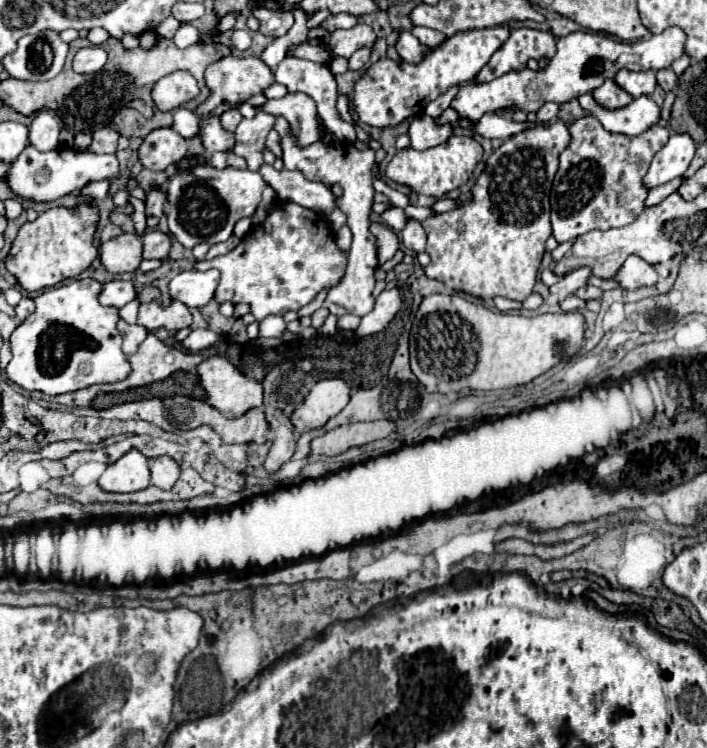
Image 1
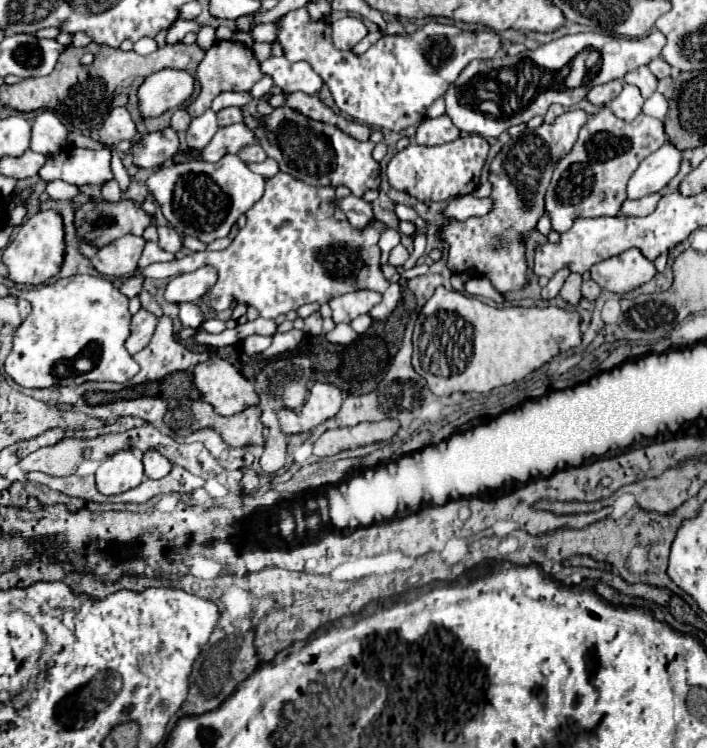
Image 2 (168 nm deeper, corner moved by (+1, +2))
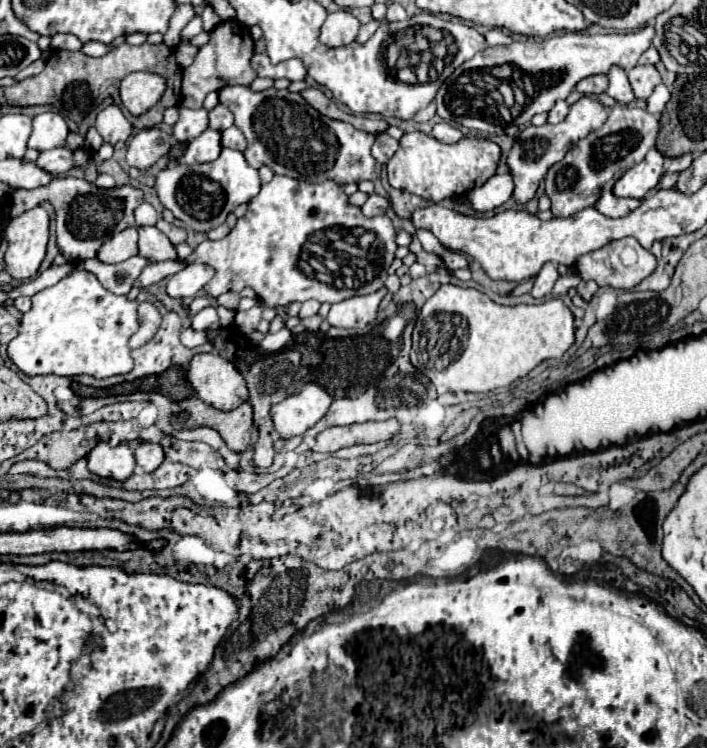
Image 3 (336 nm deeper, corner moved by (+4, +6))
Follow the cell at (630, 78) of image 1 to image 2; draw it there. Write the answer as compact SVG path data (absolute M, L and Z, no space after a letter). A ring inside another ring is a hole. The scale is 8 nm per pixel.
M640 66L640 68L632 70L632 72L628 72L624 76L624 82L632 84L632 86L638 86L644 98L650 98L654 94L654 90L656 90L656 84L658 84L656 76L650 72L648 66Z

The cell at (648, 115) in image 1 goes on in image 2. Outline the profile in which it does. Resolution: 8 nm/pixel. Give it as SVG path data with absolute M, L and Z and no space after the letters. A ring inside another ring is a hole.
M624 84L622 94L608 104L612 114L626 122L632 122L642 112L642 106L644 106L644 98L642 98L640 90L636 86L628 86L628 84Z

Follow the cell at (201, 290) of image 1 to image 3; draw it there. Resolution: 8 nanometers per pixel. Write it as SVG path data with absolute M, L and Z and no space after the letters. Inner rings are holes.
M189 264L185 270L173 274L167 282L167 294L177 298L177 300L185 300L185 298L193 298L209 280L213 278L213 268L205 266L205 264Z

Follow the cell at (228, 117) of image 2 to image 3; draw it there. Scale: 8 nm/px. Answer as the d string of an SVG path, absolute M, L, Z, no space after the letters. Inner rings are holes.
M217 104L217 106L209 112L209 128L221 132L221 130L225 130L225 128L229 128L229 126L233 126L233 114L231 114L231 110L229 110L227 106Z

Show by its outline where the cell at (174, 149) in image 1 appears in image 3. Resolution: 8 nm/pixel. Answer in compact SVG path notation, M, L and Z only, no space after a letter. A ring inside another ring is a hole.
M159 128L137 132L127 146L127 164L139 170L147 170L161 156L167 156L171 148L171 136Z

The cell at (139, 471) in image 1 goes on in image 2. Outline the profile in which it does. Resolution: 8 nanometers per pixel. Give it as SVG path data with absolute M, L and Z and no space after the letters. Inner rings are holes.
M120 450L108 456L96 470L96 486L102 494L120 494L140 486L144 480L144 468L140 456L132 450Z

